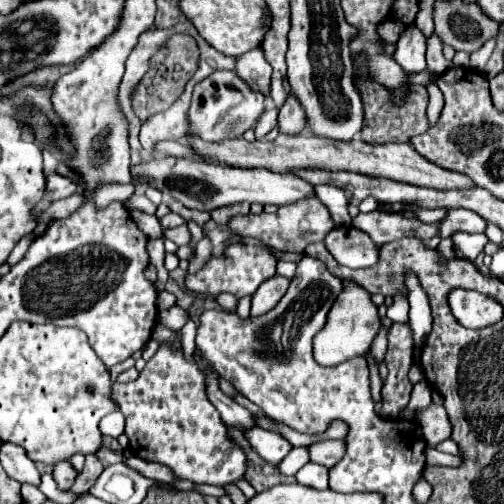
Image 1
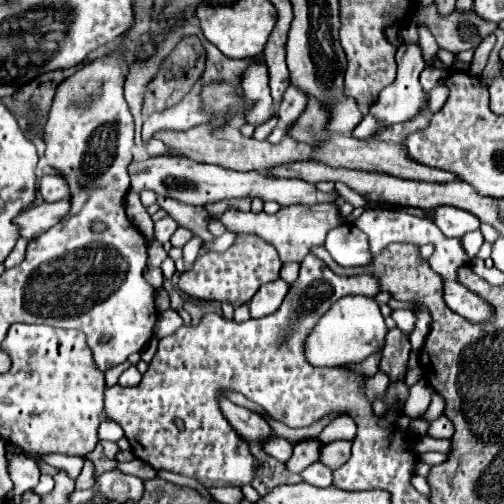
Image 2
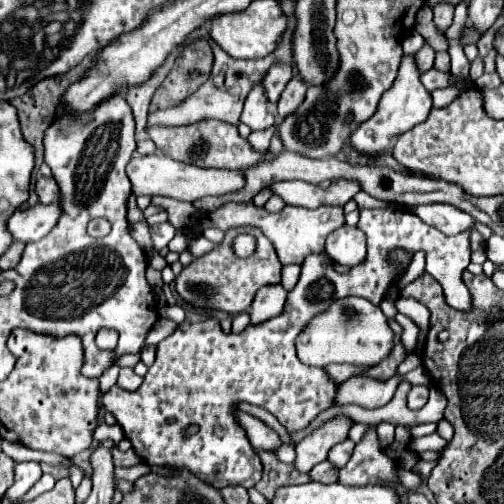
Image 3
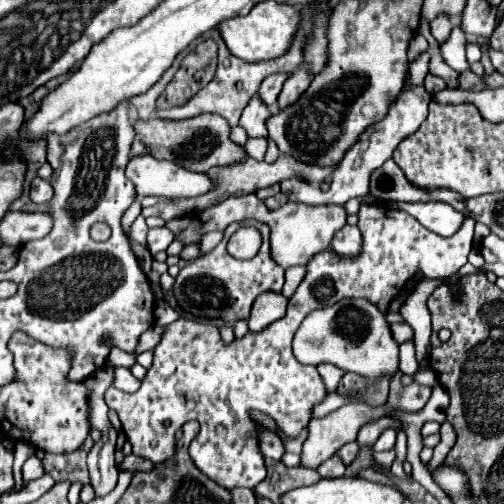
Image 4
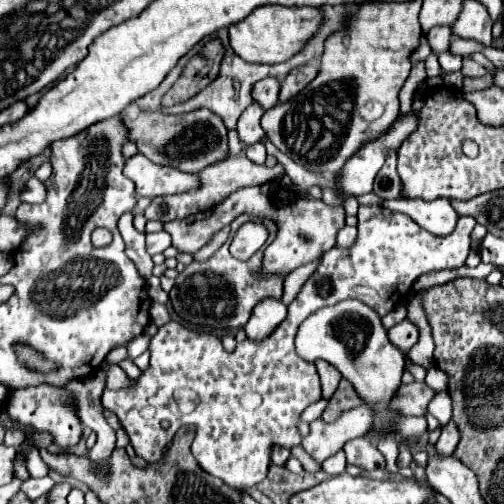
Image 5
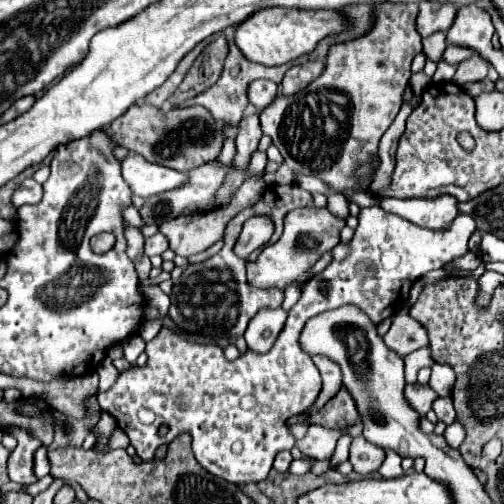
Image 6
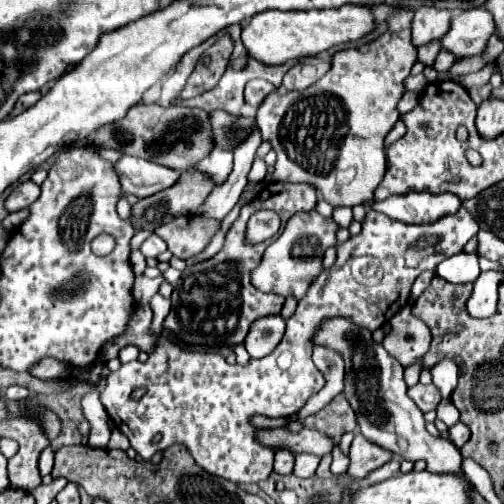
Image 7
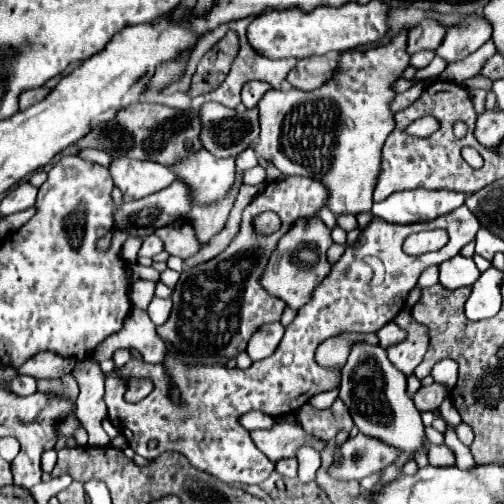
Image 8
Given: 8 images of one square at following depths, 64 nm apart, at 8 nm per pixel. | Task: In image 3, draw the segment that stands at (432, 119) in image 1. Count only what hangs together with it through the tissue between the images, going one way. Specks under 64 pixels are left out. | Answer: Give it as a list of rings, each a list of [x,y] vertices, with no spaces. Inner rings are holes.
[[[448,86],[448,88],[434,90],[434,92],[432,92],[432,98],[434,98],[434,108],[448,106],[448,104],[454,100],[454,96],[456,96],[456,92],[454,92],[454,86]]]

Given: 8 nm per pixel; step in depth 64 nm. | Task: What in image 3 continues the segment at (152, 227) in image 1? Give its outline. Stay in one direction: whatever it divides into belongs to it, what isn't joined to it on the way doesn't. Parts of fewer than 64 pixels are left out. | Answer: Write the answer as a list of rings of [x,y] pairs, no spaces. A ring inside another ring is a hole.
[[[132,194],[132,196],[130,196],[130,200],[128,200],[128,222],[130,222],[130,224],[146,222],[144,212],[136,206],[136,196],[134,196],[134,194]]]

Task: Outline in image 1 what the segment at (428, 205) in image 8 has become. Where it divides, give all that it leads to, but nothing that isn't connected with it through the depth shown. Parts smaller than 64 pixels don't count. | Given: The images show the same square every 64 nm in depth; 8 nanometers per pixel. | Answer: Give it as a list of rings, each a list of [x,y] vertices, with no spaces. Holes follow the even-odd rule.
[[[456,208],[456,210],[450,210],[448,216],[440,222],[440,230],[442,230],[442,236],[448,238],[456,230],[484,232],[486,224],[488,222],[484,218],[478,218],[478,212],[466,210],[466,208]]]

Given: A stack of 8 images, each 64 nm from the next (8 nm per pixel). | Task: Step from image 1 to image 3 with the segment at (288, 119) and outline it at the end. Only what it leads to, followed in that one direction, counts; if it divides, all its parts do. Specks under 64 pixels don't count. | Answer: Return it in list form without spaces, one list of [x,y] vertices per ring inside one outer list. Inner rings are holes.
[[[294,76],[278,100],[278,118],[286,118],[286,116],[294,114],[298,110],[298,106],[304,102],[306,90],[308,90],[308,86],[298,76]]]

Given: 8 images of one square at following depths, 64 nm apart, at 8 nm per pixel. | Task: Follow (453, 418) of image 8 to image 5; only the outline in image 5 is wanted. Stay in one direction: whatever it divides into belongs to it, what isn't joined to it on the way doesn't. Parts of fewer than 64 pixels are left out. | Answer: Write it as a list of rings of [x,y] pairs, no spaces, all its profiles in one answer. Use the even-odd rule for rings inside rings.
[[[436,392],[436,396],[432,398],[430,406],[428,406],[428,414],[432,414],[442,426],[450,422],[450,414],[452,414],[452,402],[448,392]]]

